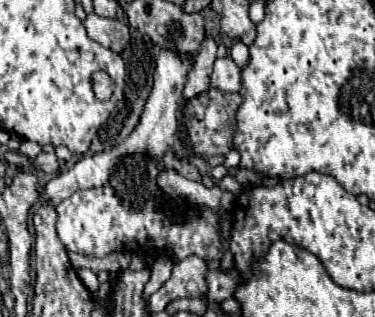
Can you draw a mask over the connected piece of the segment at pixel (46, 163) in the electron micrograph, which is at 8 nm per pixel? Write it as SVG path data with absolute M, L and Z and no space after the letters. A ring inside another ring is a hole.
M40 153L36 159L34 159L34 165L38 169L42 169L44 173L56 173L58 171L58 159L54 153Z

